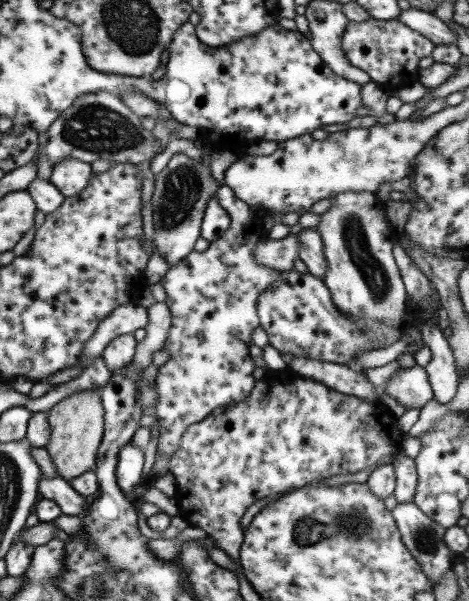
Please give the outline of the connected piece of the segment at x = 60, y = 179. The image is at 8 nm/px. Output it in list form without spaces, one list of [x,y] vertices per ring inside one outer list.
[[[67,157],[53,166],[49,181],[62,196],[68,198],[82,192],[90,182],[92,174],[91,163],[84,163],[75,157]]]

